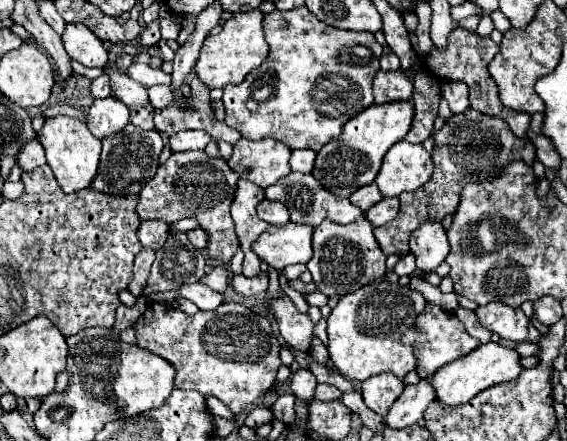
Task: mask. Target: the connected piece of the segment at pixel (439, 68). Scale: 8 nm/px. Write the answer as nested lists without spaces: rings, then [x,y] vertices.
[[[456,28],[450,32],[448,36],[448,46],[446,50],[438,50],[438,48],[432,48],[432,52],[426,56],[424,64],[426,68],[444,78],[444,80],[460,80],[464,84],[468,84],[470,88],[470,106],[472,108],[478,108],[482,114],[490,114],[490,116],[500,116],[500,118],[506,118],[508,120],[508,126],[510,130],[514,130],[516,136],[522,136],[526,138],[526,130],[530,128],[530,116],[524,114],[524,112],[514,112],[510,108],[506,108],[502,102],[500,102],[500,96],[498,96],[498,86],[494,82],[494,78],[490,76],[488,72],[488,66],[486,66],[486,60],[490,64],[490,60],[494,58],[494,54],[498,52],[498,44],[492,42],[490,38],[482,38],[478,36],[476,32],[468,32],[464,28]]]

